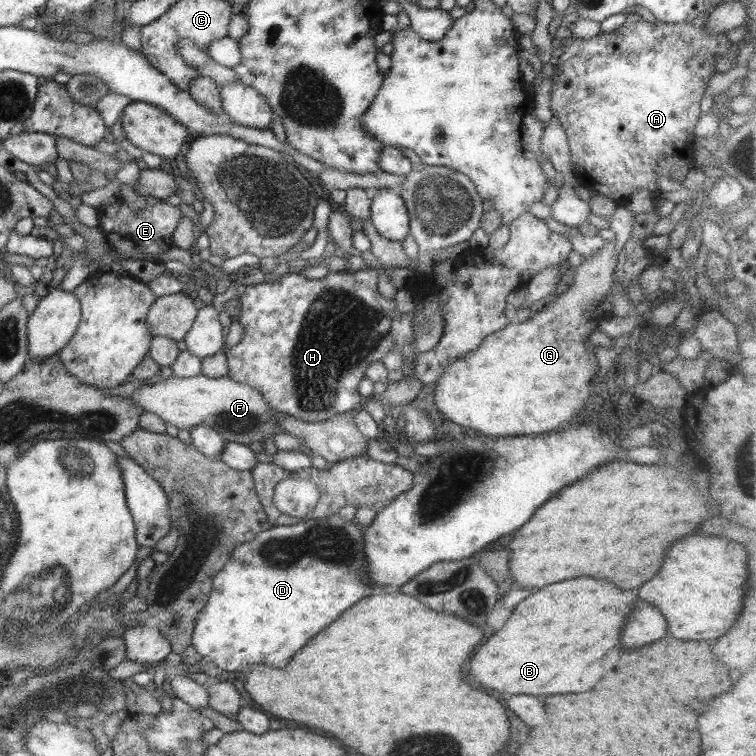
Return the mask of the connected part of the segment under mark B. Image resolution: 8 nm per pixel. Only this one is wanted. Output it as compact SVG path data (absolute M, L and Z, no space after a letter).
M591 578L563 580L539 588L535 594L523 598L511 612L509 620L485 644L481 644L469 660L469 674L481 686L505 694L579 694L587 692L603 674L601 656L619 640L625 614L631 610L635 596L617 590L613 584Z

